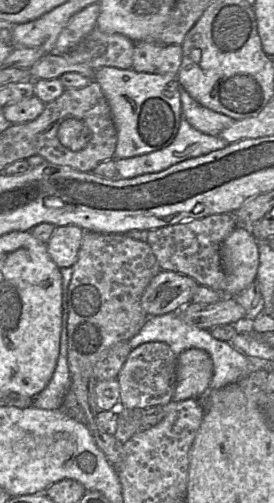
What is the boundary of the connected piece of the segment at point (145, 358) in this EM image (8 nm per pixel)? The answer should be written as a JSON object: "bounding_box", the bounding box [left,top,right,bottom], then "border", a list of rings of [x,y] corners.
{"bounding_box":[117,342,177,409],"border":[[[147,342],[132,349],[117,376],[120,405],[127,409],[147,409],[173,401],[177,382],[177,355],[165,342]]]}

